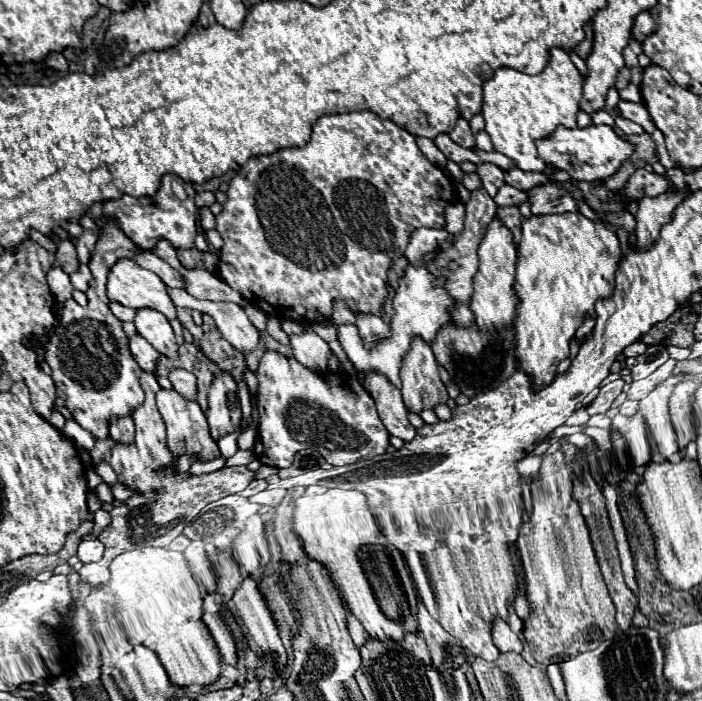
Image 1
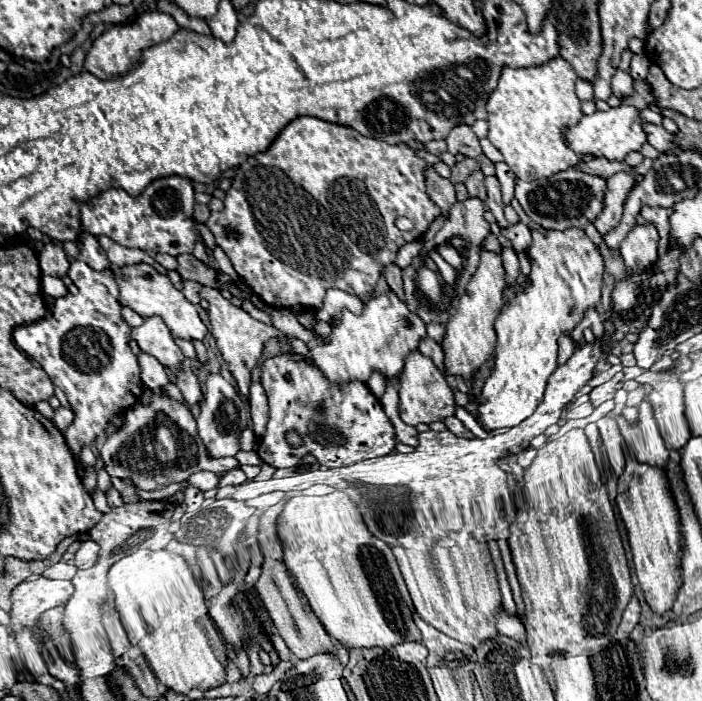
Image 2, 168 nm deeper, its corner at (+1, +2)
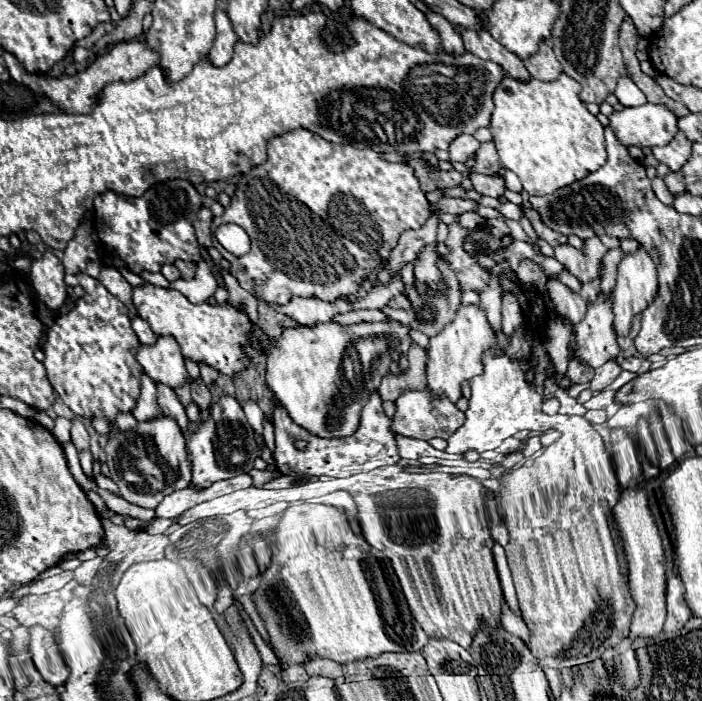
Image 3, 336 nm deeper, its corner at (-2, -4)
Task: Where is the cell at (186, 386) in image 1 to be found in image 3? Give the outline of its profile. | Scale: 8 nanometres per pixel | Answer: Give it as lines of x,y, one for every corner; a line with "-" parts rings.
202,379
192,381
192,383
190,383
190,389
192,389
192,399
194,399
194,403
196,403
202,411
208,409
210,403
212,403
212,395
210,395
208,387
204,385
204,381
202,381

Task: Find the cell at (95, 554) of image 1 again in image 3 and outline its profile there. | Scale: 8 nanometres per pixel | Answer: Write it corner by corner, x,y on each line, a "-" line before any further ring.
102,557
84,561
84,563
74,571
74,579
76,579
80,585
88,585
88,583
92,583
92,579
94,579
94,575
96,575
100,563
102,563

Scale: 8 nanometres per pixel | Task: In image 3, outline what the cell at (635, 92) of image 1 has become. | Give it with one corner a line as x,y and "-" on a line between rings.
646,103
642,107
614,111
610,117
610,127
626,147
656,147
668,145
674,139
680,131
676,121
678,117
666,105

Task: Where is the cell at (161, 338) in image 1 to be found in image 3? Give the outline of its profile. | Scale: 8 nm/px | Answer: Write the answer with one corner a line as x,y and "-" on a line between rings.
158,337
154,345
142,345
136,355
144,373
154,381
178,389
188,383
184,355
172,337

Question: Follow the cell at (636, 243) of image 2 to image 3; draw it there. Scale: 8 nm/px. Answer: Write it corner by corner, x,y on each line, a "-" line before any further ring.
638,249
632,255
624,255
620,265
618,265
618,279
616,287
612,291
612,313
614,313
614,331
620,337
628,337
632,329
632,317
642,313
656,297
658,291
658,279
656,279
656,265
652,257
644,251

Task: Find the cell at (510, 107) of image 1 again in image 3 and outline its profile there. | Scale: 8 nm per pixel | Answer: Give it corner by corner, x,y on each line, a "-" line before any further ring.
562,73
556,81
522,83
504,77
494,91
490,131
504,169
514,171
530,195
550,195
606,163
604,127
578,97
580,83

